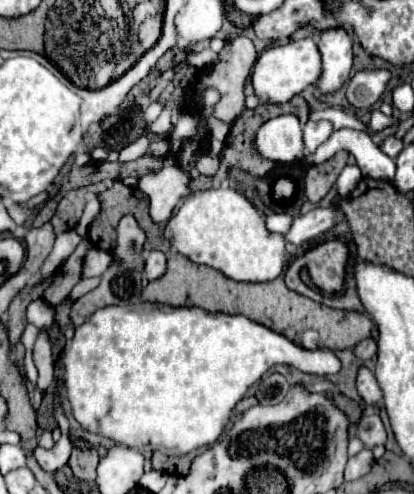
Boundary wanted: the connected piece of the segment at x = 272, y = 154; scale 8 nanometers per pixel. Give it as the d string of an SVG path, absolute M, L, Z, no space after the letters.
M280 115L266 121L256 137L256 151L274 163L294 163L304 157L302 127L294 115Z

